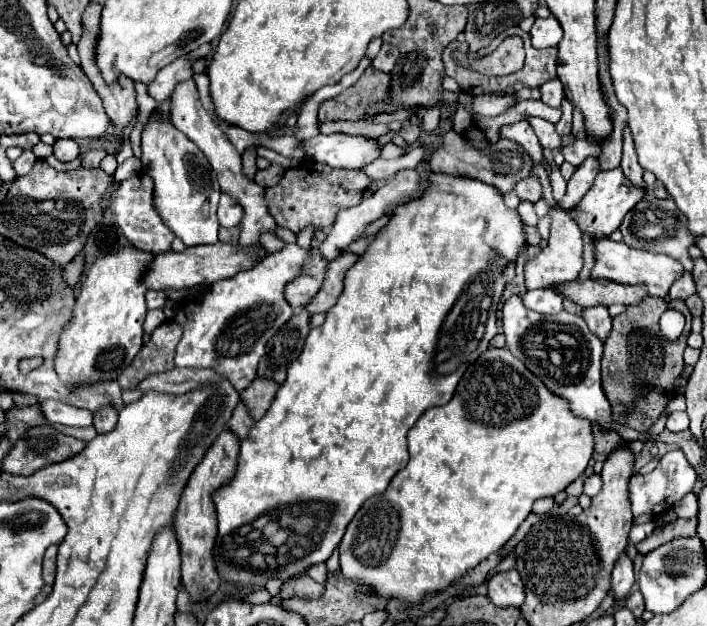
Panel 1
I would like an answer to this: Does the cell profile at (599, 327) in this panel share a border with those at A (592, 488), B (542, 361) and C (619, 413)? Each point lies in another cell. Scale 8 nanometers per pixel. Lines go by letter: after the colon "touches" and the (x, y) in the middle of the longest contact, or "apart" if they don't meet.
A: apart
B: touches (589, 329)
C: touches (610, 330)

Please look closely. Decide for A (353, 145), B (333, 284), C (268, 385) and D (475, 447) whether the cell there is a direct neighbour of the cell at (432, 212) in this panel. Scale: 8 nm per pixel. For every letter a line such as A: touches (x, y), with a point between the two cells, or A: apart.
A: apart
B: touches (343, 285)
C: touches (269, 405)
D: touches (407, 445)

